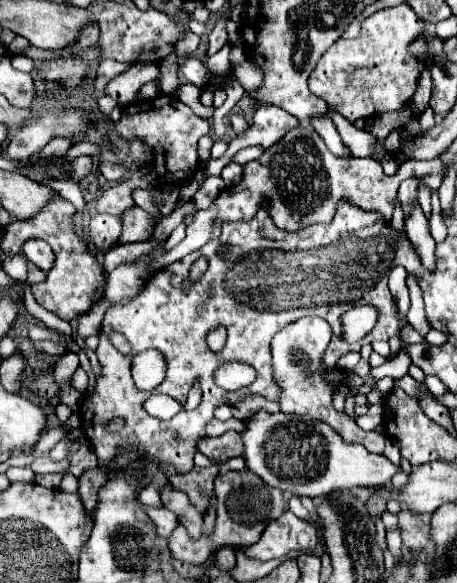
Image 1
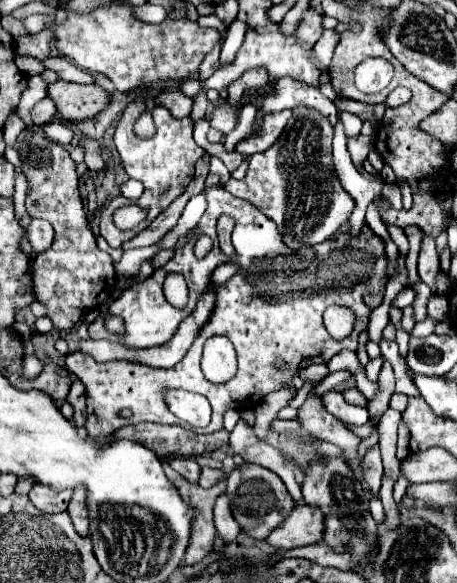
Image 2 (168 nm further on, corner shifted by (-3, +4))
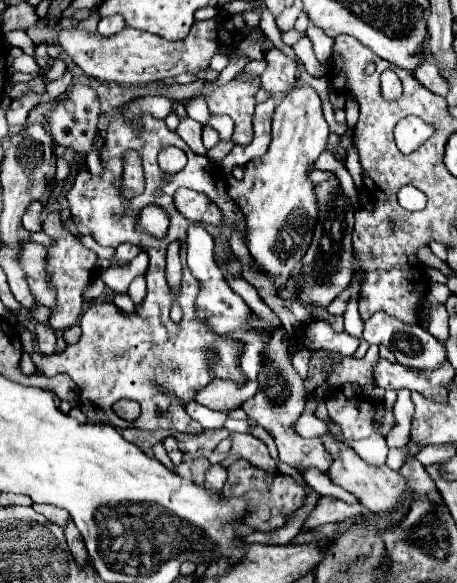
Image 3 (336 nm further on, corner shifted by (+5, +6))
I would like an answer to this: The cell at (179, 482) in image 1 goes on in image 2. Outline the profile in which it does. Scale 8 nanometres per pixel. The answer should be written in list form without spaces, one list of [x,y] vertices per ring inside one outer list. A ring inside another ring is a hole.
[[[173,458],[169,464],[171,464],[171,468],[173,468],[175,472],[179,472],[183,478],[187,478],[187,480],[193,482],[193,484],[197,484],[201,468],[199,468],[199,464],[197,464],[195,458]]]

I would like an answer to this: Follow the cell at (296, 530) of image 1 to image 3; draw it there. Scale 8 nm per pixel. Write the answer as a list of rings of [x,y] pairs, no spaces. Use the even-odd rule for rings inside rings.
[[[321,496],[319,502],[315,504],[313,512],[303,522],[303,528],[301,530],[315,530],[315,528],[319,528],[323,524],[341,522],[341,520],[353,518],[353,516],[357,516],[361,512],[363,512],[363,506],[361,504],[349,506],[343,500],[337,500],[337,498],[331,498],[331,496]]]

